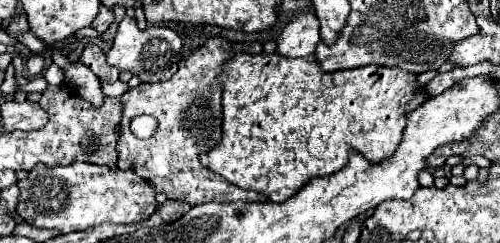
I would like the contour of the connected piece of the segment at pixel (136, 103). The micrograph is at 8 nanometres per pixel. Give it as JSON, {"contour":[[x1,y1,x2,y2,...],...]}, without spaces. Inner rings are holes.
{"contour":[[211,37,201,49,193,51,191,55,187,55,181,63,179,63,179,71,173,75,173,79,165,81,165,83,141,83,135,89,129,89,121,101,123,101,123,121,121,121,121,137,117,143,117,151,119,151,119,161,117,167,119,169,129,169,135,175,139,175,141,179,145,179,147,183,151,183,151,187,157,193,165,193,169,199,179,199,179,201,187,201,189,205,201,205,207,201,219,201,219,203,231,203,231,201,267,201,267,195,261,195,257,191,245,191,239,189,235,185,231,185,227,179,215,175,213,171,209,171,207,167,201,165,199,155,205,151,211,151,213,147,217,147,221,143,221,67,233,59,233,55,229,55,227,49,227,41,223,37],[137,115,151,115,157,119,157,129,153,133,153,137,149,139,139,139,129,131,131,119]]}

